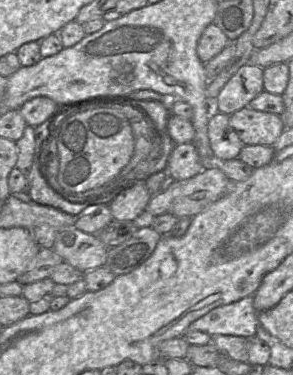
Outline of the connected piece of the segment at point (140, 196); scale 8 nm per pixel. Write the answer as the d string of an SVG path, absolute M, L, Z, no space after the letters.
M146 182L123 192L111 203L110 210L114 220L133 221L146 210L152 196Z

